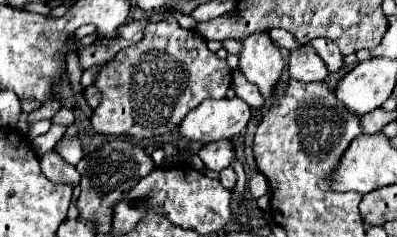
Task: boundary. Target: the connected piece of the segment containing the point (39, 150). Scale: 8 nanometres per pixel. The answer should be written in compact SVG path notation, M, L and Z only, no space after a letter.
M53 125L45 135L35 137L33 139L33 149L37 155L43 155L47 151L51 151L55 147L55 143L65 135L65 127L63 125Z

